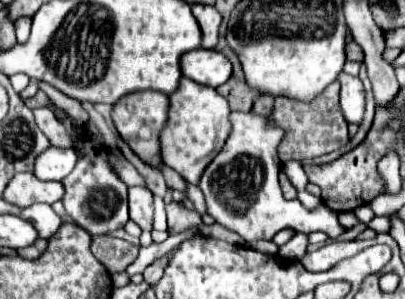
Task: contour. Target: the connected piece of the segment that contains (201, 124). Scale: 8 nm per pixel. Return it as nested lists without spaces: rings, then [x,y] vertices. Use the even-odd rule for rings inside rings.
[[[182,78],[178,90],[170,96],[168,122],[160,138],[164,164],[174,168],[188,184],[198,186],[202,172],[214,160],[214,156],[222,150],[222,146],[226,144],[232,132],[230,112],[232,110],[228,100],[220,96],[214,88],[196,84],[190,78]]]

